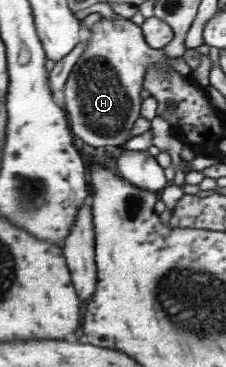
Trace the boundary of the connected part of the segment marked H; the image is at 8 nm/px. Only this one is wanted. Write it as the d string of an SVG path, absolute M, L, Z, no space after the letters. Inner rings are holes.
M100 18L90 28L86 52L69 76L65 95L65 108L75 135L92 147L123 145L132 138L134 125L141 117L143 89L151 65L159 62L171 64L181 76L189 76L190 69L182 59L167 57L165 52L153 49L147 43L142 26L129 18L107 20Z

